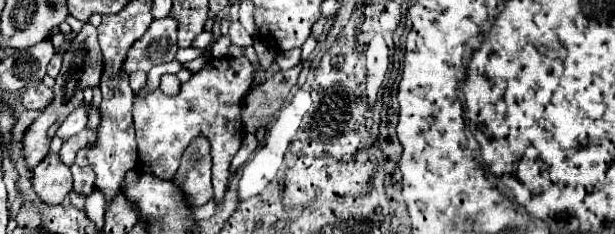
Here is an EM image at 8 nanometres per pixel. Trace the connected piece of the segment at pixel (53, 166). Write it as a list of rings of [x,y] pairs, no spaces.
[[[48,154],[48,158],[34,168],[32,188],[46,206],[62,204],[72,190],[70,168],[60,162],[58,154]]]

